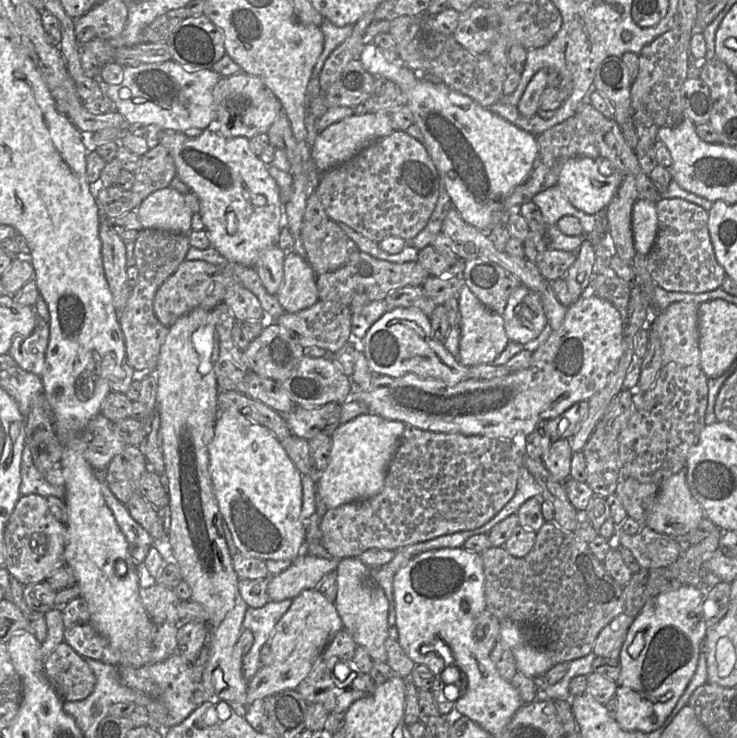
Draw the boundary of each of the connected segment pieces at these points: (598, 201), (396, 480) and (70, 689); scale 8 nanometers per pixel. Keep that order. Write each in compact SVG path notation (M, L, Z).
M576 157L563 164L557 185L574 207L596 214L607 208L623 179L624 175L617 169L610 176L604 176L595 160Z
M406 425L394 457L389 465L384 487L376 496L331 508L320 519L322 545L333 559L358 557L368 549L393 550L434 539L436 537L453 534L465 530L474 530L489 522L514 496L519 478L519 469L523 465L525 454L524 440L509 440L490 438L482 435L463 435L455 433L439 433L422 430L411 425Z
M65 642L44 660L44 670L50 685L64 701L84 700L94 690L94 673L84 658Z

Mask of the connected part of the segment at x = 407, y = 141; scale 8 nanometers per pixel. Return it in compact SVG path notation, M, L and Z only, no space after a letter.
M394 130L362 150L351 160L320 176L315 194L328 218L343 223L376 243L389 236L412 240L428 223L438 201L440 177L425 146L405 131Z

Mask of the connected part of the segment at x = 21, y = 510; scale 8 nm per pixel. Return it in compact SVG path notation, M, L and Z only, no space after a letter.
M41 495L21 496L4 530L5 568L23 586L45 581L66 565L66 526L50 512Z

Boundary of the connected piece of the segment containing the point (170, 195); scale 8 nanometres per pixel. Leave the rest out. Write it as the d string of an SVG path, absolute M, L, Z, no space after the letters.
M170 187L151 193L132 211L136 211L144 229L159 229L187 235L192 231L193 212L184 195Z

